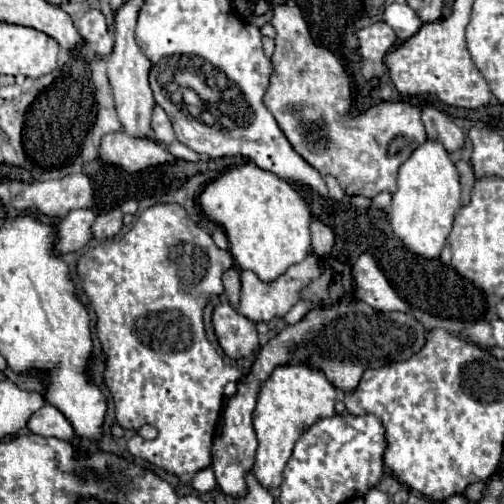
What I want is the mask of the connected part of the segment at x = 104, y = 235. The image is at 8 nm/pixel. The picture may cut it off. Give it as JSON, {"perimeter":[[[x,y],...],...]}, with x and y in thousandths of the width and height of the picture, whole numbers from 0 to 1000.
{"perimeter":[[[222,415],[206,427],[194,427],[183,446],[183,470],[187,474],[218,474],[242,454],[242,419]]]}

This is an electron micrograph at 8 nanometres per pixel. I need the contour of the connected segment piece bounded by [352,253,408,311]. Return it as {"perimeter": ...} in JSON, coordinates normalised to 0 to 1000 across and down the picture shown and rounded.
{"perimeter":[[[718,502],[698,526],[702,585],[750,617],[810,617],[810,605],[774,569],[738,506]]]}

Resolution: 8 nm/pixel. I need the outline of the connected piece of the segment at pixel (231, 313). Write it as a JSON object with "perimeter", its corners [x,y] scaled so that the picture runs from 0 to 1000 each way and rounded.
{"perimeter":[[[433,601],[421,617],[425,665],[456,712],[488,712],[500,708],[512,692],[512,661],[508,645],[476,625],[456,601]]]}

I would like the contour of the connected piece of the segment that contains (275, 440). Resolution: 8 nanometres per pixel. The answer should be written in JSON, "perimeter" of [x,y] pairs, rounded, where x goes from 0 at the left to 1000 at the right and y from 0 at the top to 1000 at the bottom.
{"perimeter":[[[567,724],[540,736],[512,784],[512,800],[500,819],[504,851],[512,863],[512,891],[500,938],[520,966],[536,970],[560,958],[563,927],[575,911],[583,879],[623,835],[631,835],[631,827],[663,823],[667,788],[671,776],[631,732],[615,732],[607,724]]]}

